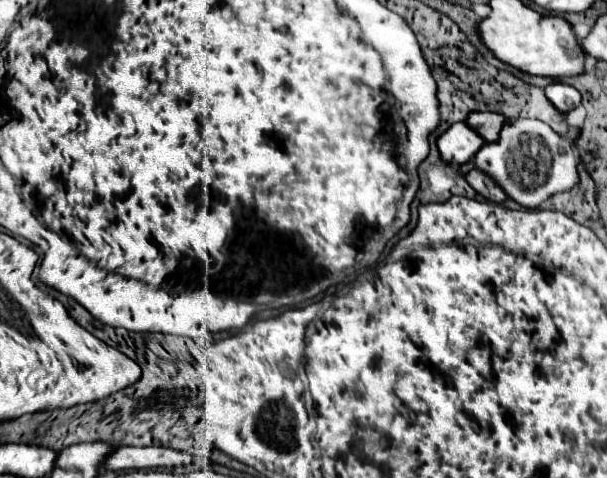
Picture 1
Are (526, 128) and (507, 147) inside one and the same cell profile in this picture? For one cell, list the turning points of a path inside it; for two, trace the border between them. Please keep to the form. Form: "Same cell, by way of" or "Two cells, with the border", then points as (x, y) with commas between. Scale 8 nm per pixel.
Same cell, by way of (514, 132)

